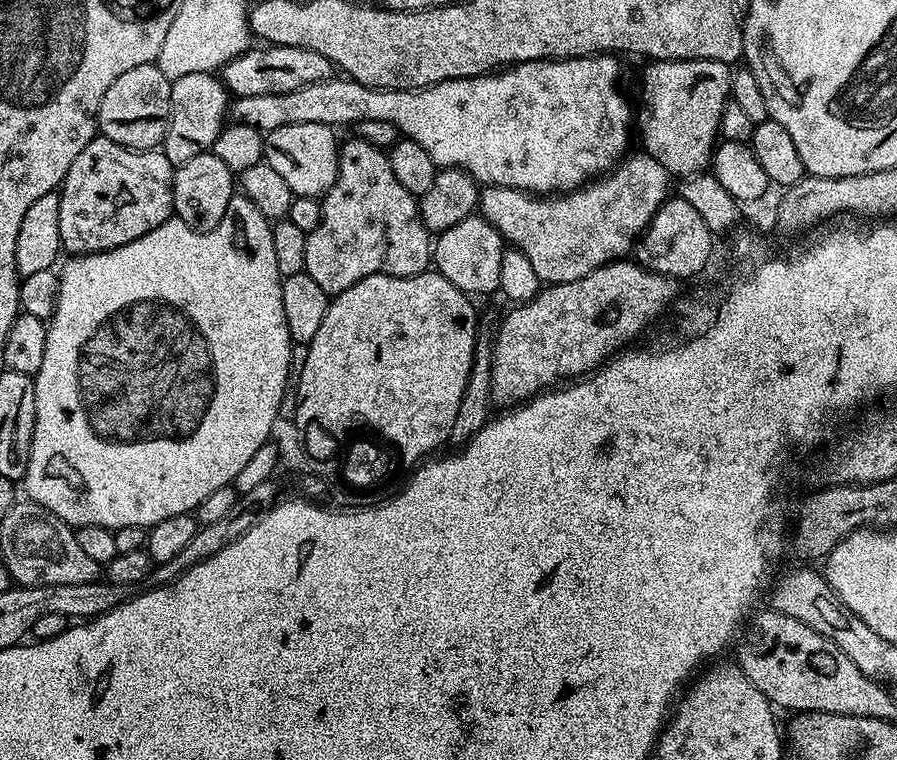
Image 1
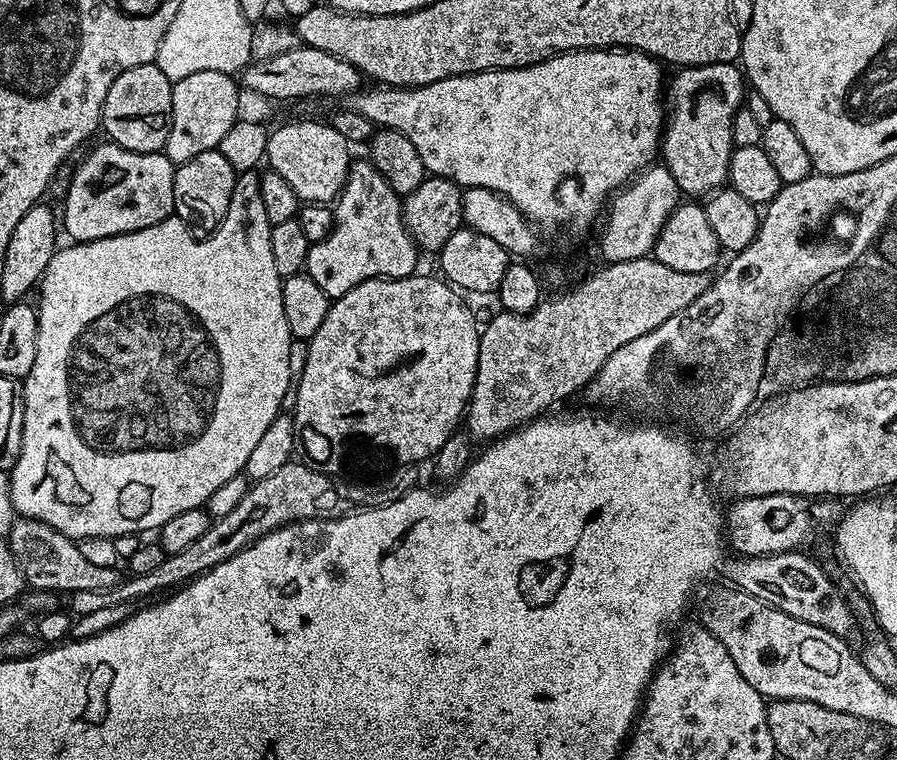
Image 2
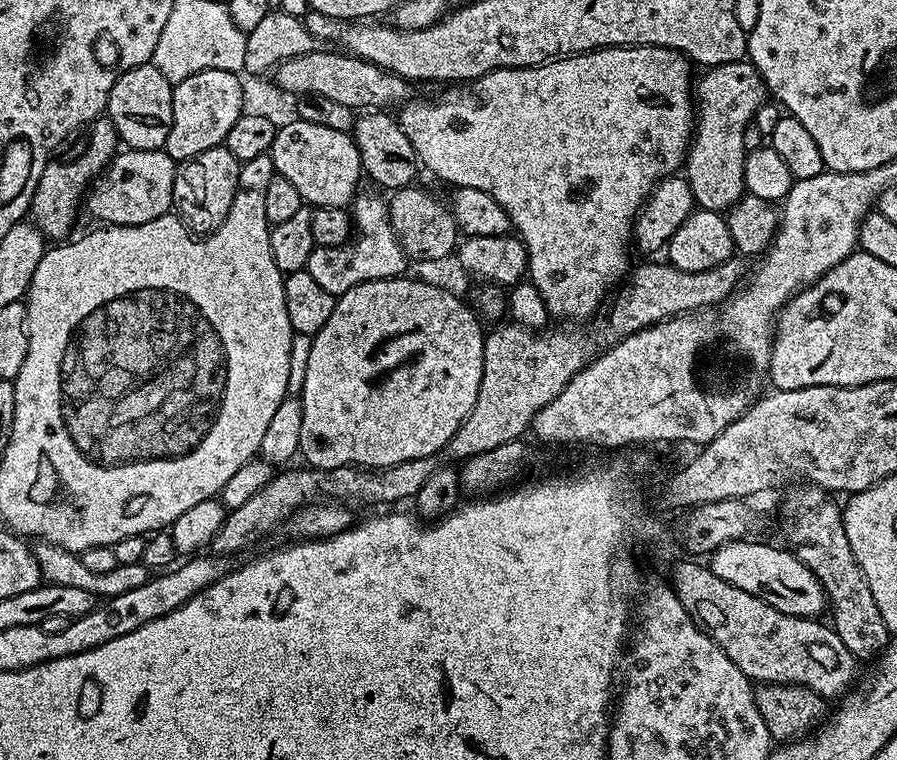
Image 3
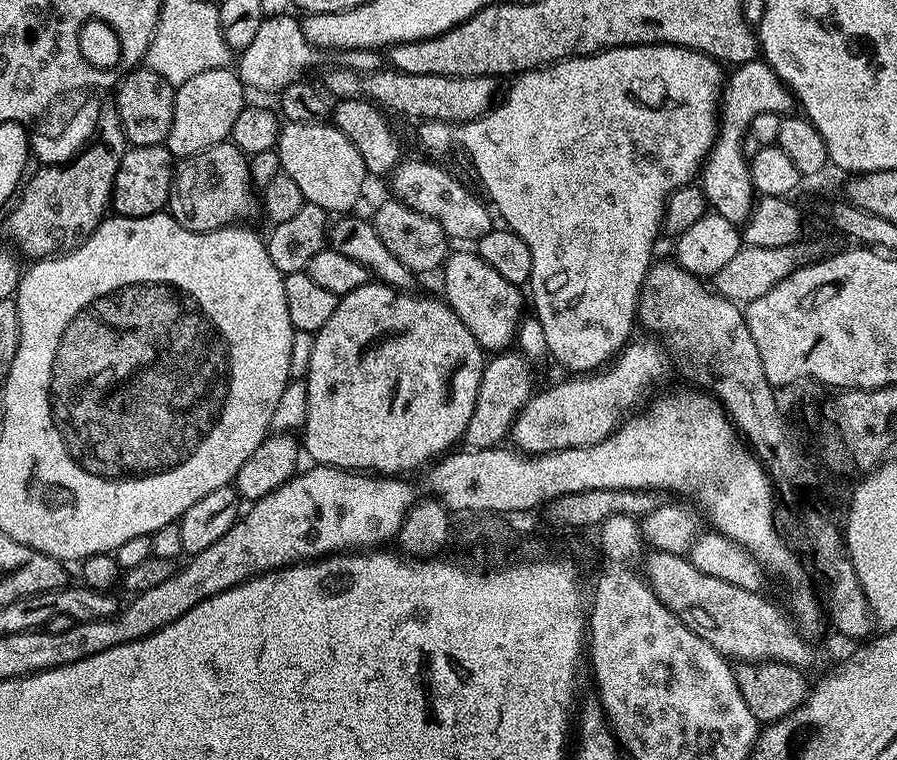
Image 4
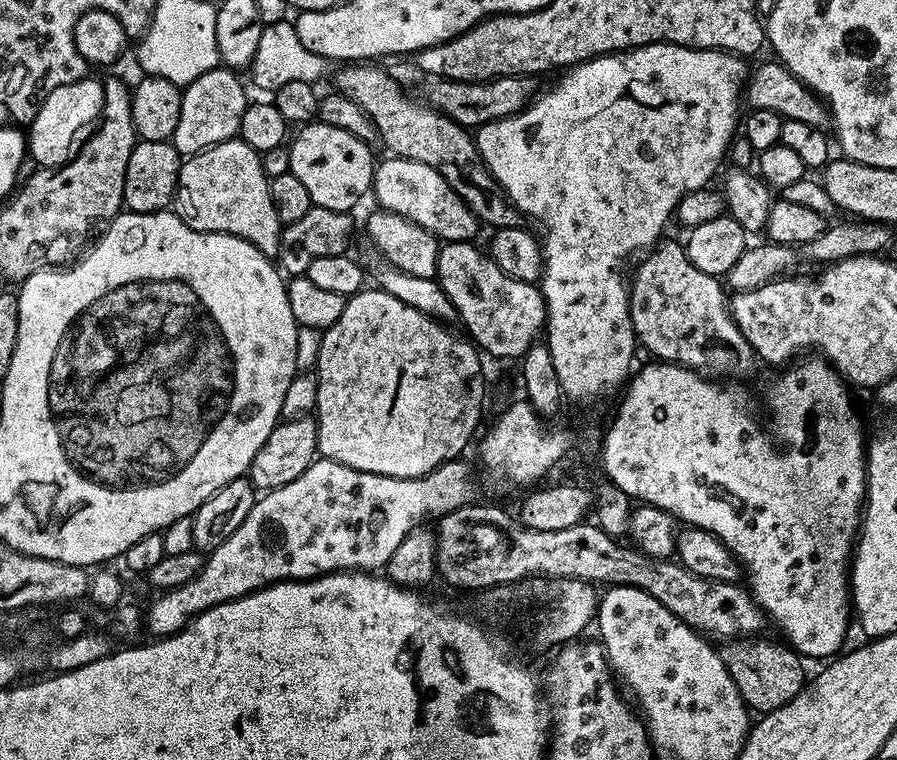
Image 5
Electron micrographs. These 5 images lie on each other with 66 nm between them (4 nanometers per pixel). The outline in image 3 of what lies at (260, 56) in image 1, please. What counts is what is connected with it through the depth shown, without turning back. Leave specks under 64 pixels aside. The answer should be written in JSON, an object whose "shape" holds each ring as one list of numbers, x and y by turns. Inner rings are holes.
{"shape":[[315,50,282,61,274,69,275,83,282,90,298,97,322,94,322,98,330,98,353,110,396,110,417,95,417,85,413,81,382,70,377,64,366,62,343,50,332,51,336,52]]}

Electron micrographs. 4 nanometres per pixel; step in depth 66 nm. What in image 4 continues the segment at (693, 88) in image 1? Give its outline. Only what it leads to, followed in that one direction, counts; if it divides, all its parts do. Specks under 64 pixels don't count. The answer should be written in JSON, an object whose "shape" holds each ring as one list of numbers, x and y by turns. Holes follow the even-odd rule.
{"shape":[[763,58,737,64,727,73,720,98,716,141,712,143,712,149,704,159,698,177,698,186,704,192,707,207,726,218,726,222,743,225,752,213,754,189,746,167,746,156,740,153,745,151,746,133,752,127,752,120,763,112,788,114,793,108,792,92]]}

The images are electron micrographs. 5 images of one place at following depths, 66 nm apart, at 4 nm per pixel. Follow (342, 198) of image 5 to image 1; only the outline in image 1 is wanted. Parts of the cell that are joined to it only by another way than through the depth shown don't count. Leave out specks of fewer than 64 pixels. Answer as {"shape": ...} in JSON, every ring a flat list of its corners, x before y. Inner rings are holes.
{"shape":[[294,122,294,126,278,126,264,137,264,160,290,186,293,197,323,197,334,186,340,165,340,144,333,125,318,122]]}

